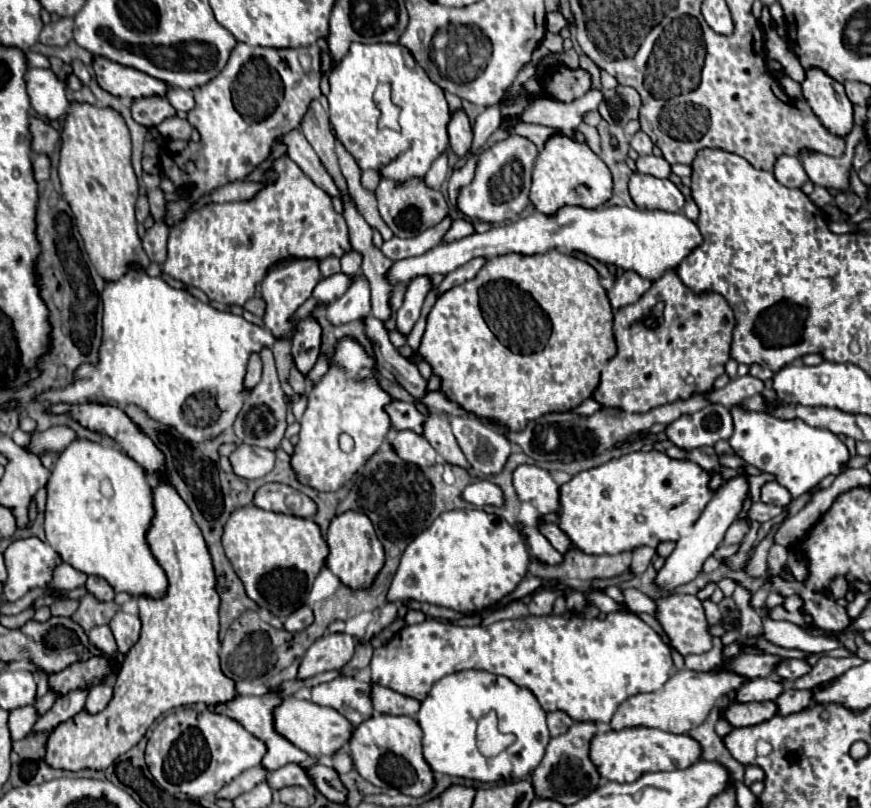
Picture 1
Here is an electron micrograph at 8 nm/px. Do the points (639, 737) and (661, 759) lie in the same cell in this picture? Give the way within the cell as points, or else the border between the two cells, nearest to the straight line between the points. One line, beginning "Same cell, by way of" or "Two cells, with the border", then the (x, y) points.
Same cell, by way of (652, 747)

